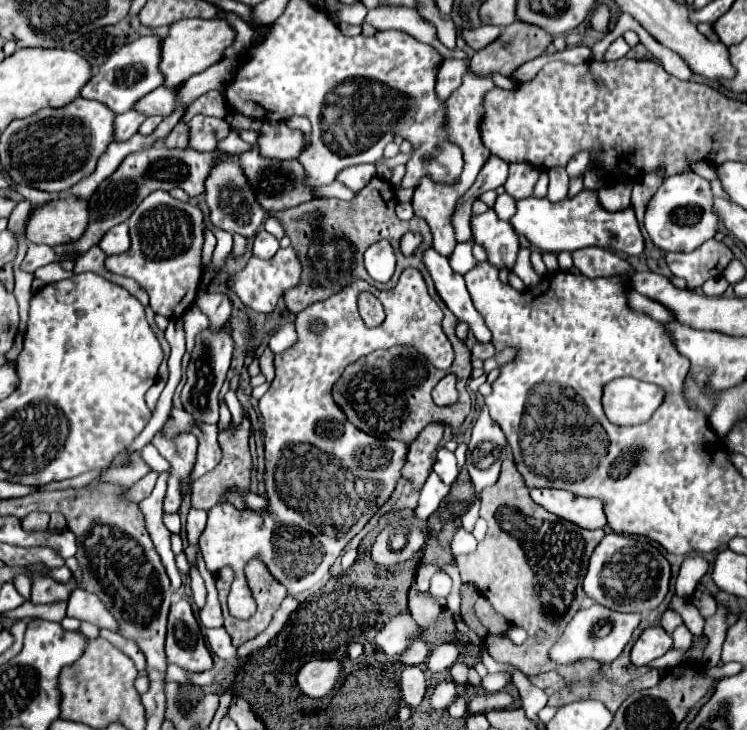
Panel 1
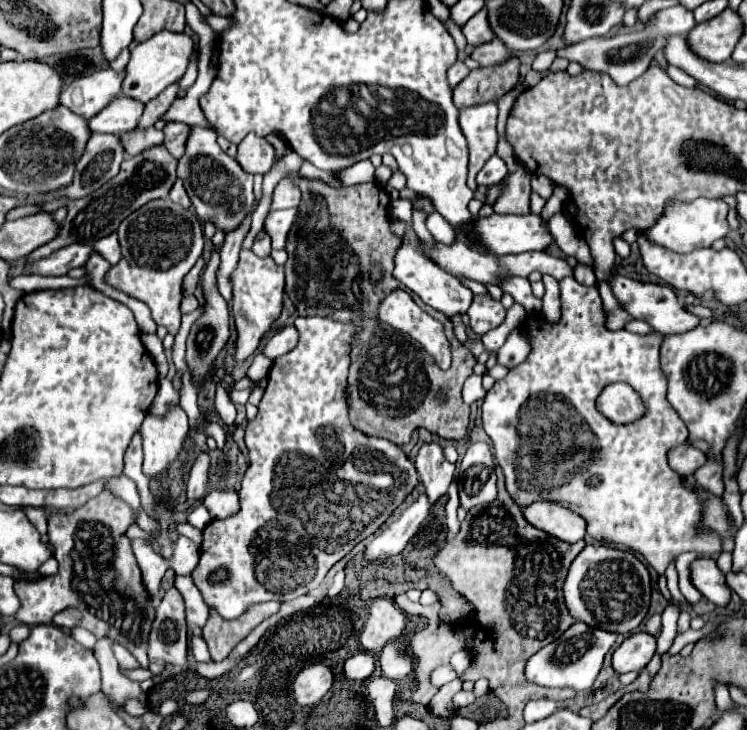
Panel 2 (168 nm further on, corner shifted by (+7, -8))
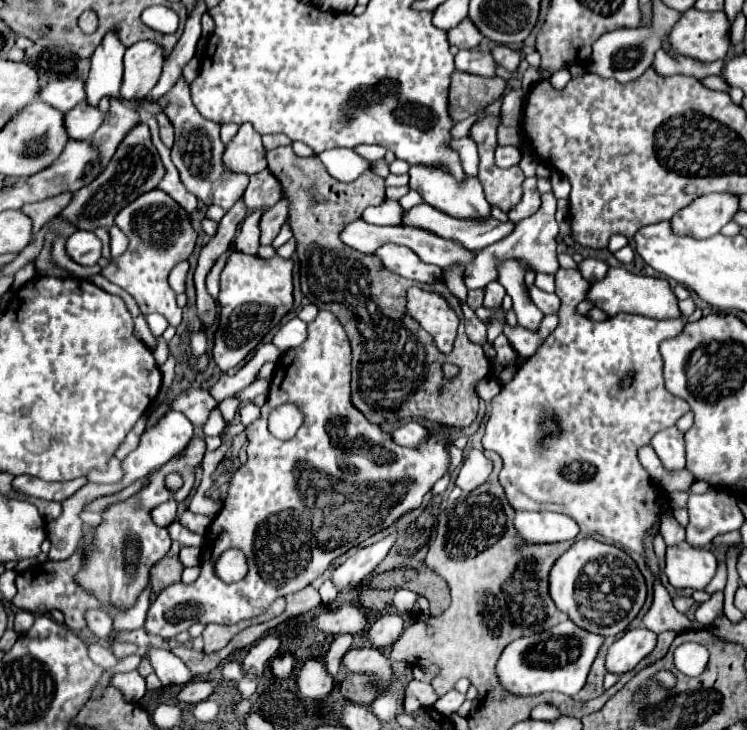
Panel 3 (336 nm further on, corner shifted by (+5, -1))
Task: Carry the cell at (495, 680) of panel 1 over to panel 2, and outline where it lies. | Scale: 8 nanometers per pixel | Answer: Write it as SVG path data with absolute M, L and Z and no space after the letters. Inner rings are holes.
M459 691L459 693L453 697L453 709L459 711L459 709L471 705L473 701L475 701L475 695L473 695L471 691Z

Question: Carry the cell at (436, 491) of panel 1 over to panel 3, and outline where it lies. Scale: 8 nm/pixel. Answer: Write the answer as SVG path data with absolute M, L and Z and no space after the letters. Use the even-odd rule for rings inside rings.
M399 530L391 532L387 538L379 540L377 544L371 544L367 548L357 550L353 556L349 556L335 572L333 572L333 582L337 588L345 588L349 584L359 584L363 578L367 578L389 554L391 546L399 538Z

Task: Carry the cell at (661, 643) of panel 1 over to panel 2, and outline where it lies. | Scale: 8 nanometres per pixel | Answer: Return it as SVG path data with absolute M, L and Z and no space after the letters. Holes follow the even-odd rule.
M633 633L613 651L613 669L617 673L641 671L651 661L653 653L655 639L649 633Z

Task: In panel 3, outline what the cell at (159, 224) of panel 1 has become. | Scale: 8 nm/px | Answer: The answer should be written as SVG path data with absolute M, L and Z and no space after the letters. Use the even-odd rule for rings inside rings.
M157 188L125 206L117 214L115 224L129 238L129 248L119 258L113 258L101 270L101 276L127 290L145 316L157 312L163 314L171 326L179 326L181 308L177 306L175 292L169 286L169 272L175 264L187 260L197 246L197 230L193 228L191 214L187 214L187 210L181 208L169 194Z

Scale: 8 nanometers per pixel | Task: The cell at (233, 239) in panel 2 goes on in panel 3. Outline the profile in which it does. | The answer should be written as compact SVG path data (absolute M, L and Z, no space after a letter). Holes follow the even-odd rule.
M269 170L257 172L251 176L251 182L245 190L243 200L245 200L247 212L253 212L259 206L275 206L281 200L281 186Z

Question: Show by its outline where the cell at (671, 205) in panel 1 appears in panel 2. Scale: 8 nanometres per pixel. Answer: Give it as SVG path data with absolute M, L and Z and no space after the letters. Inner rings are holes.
M695 199L693 203L673 203L665 209L663 217L655 223L655 227L651 227L645 233L653 243L665 245L675 253L689 253L699 247L711 247L713 241L729 233L727 211L729 207L721 199Z

